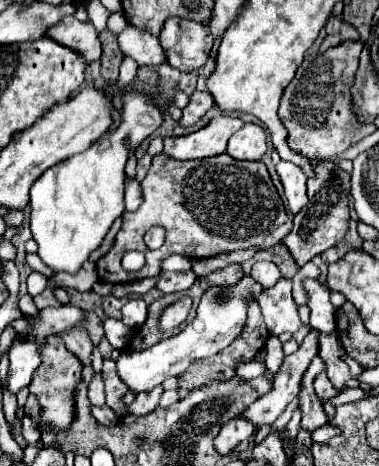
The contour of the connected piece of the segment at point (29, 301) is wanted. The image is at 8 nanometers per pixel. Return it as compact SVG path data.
M28 293L21 297L18 306L23 315L26 315L28 318L35 317L39 313L39 310L35 307L33 298Z

